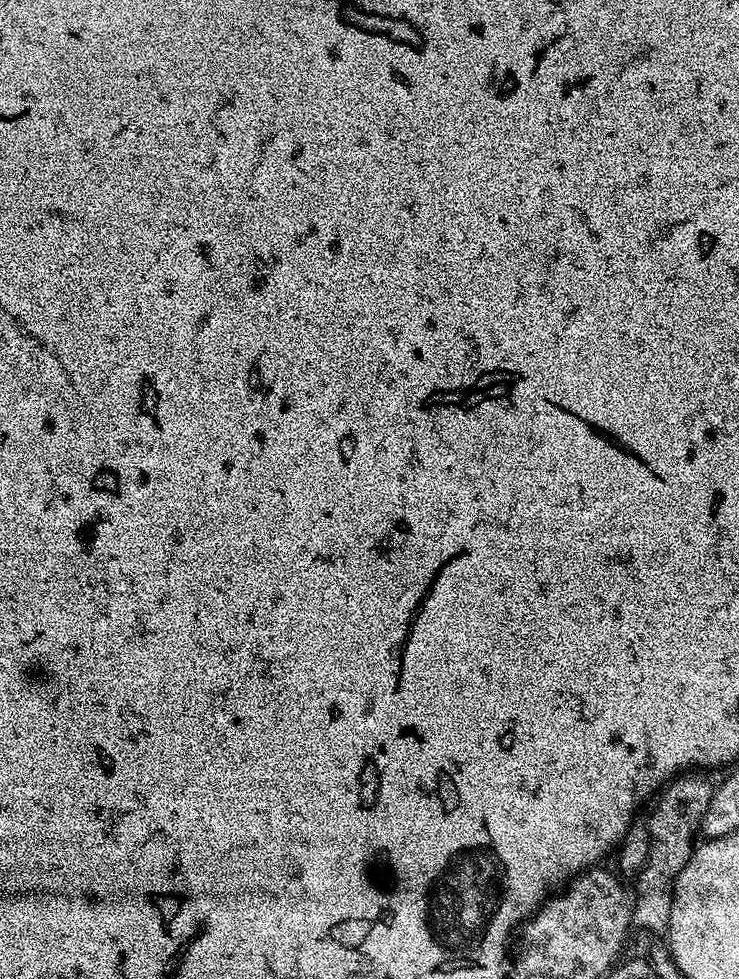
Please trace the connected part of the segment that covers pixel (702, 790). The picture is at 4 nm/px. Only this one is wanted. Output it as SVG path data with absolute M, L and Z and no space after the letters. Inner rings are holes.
M689 770L678 775L673 780L668 781L655 801L655 804L657 803L656 809L653 810L648 824L646 823L646 831L650 837L648 841L648 857L644 859L644 865L634 876L634 880L636 880L636 892L634 888L634 895L630 900L630 924L633 929L645 928L648 932L663 933L668 927L668 923L670 922L670 906L672 905L672 895L674 894L676 879L678 878L678 874L682 874L686 862L690 862L693 847L697 843L696 832L698 836L704 823L704 815L712 801L714 780L711 780L708 776L711 775L705 774L700 770Z

